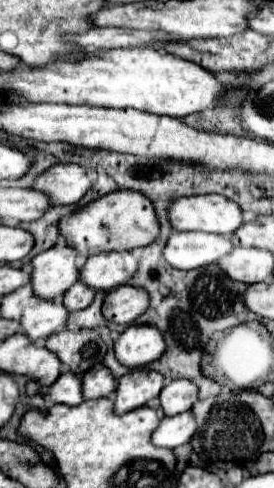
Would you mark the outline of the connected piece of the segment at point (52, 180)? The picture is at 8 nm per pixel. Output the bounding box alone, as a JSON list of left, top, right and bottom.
[34,163,94,205]

